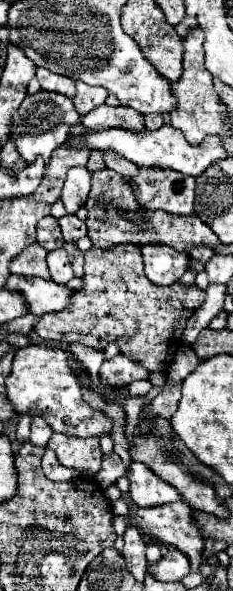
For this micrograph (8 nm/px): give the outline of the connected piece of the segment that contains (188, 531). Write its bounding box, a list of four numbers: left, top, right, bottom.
[130,500,204,572]

